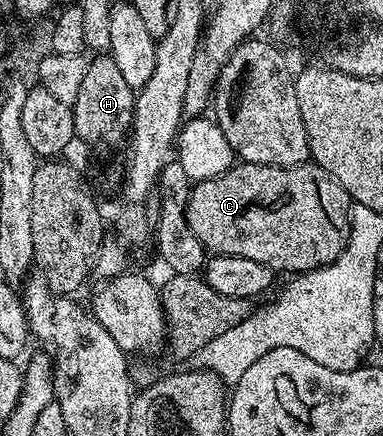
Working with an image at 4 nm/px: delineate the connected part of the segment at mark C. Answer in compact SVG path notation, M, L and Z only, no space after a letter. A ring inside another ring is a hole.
M237 163L225 173L190 188L185 219L195 239L213 255L239 255L255 259L278 274L300 275L310 269L330 265L349 242L351 198L345 188L318 165L306 163L291 167Z

